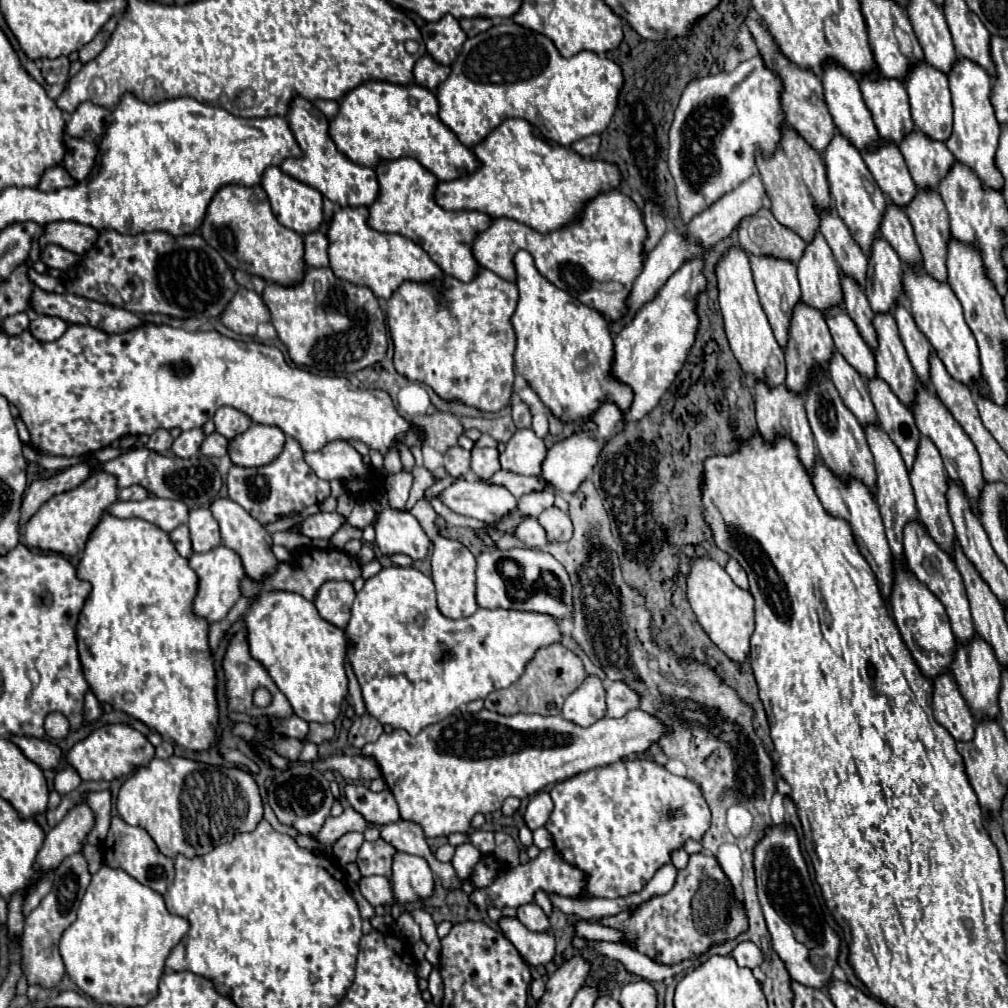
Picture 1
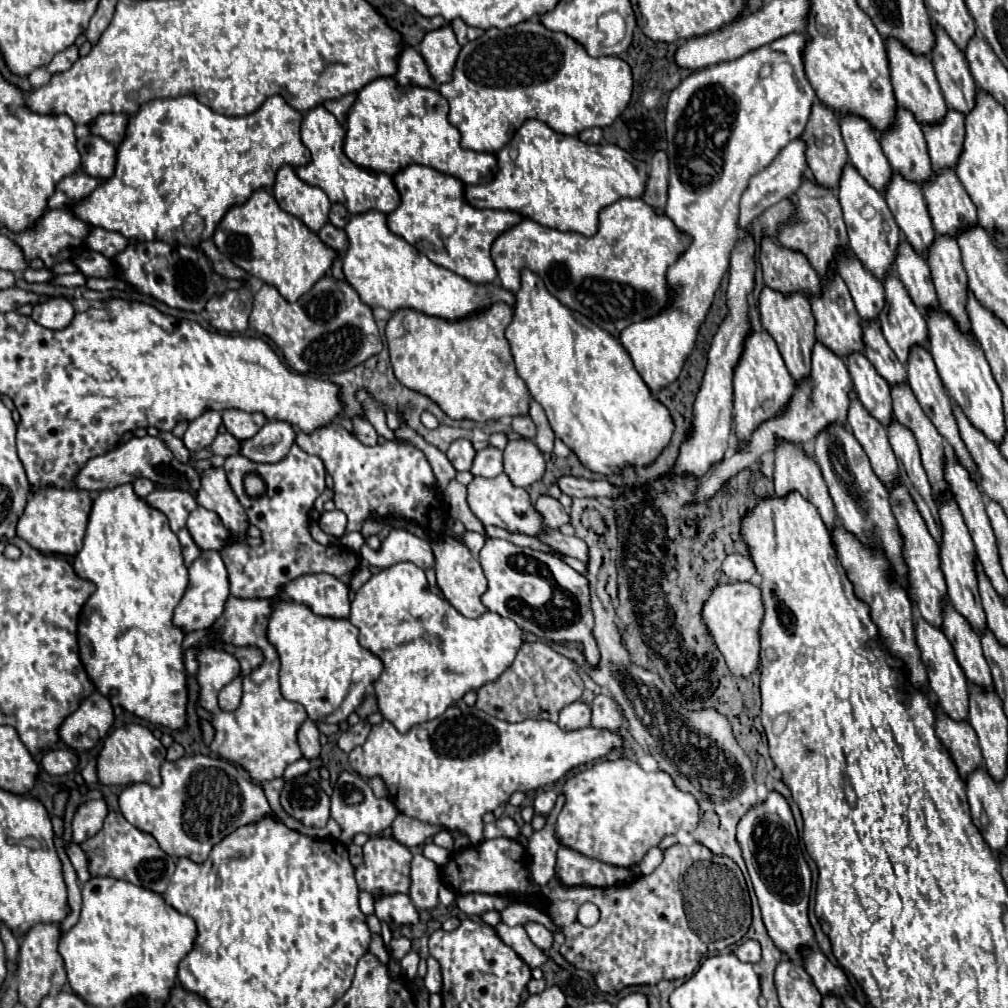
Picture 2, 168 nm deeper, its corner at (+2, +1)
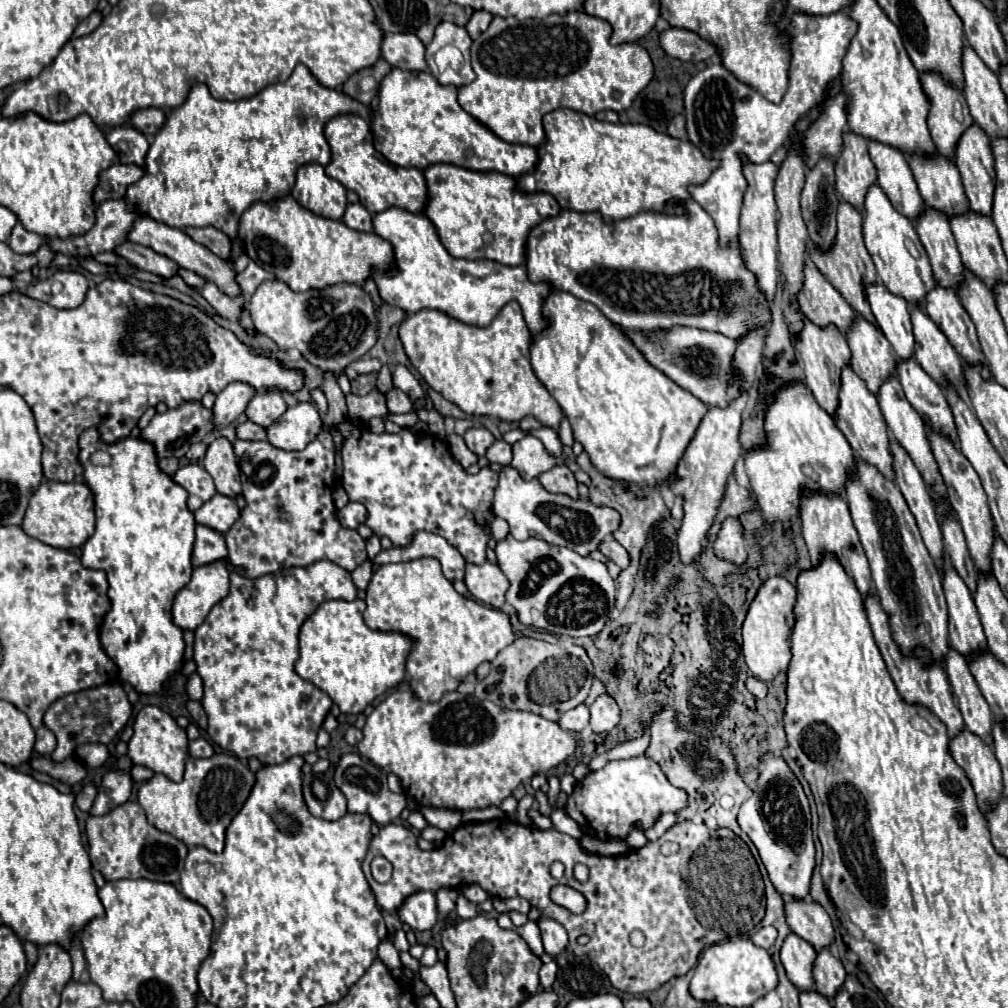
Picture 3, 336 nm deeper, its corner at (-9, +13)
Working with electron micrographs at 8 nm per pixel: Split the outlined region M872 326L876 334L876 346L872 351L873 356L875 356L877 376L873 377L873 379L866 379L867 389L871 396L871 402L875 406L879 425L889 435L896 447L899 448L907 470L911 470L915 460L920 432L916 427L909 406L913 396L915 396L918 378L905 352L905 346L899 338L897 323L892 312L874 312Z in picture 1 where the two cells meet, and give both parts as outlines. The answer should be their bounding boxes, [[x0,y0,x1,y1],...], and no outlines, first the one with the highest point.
[[872,312,918,407],[866,376,920,470]]

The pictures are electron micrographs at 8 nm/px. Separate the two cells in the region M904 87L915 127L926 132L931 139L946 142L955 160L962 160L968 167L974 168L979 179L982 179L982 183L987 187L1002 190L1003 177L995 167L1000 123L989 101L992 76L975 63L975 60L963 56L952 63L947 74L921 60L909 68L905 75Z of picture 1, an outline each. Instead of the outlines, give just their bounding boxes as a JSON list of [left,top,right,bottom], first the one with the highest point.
[[946,56,1003,190],[904,60,952,142]]

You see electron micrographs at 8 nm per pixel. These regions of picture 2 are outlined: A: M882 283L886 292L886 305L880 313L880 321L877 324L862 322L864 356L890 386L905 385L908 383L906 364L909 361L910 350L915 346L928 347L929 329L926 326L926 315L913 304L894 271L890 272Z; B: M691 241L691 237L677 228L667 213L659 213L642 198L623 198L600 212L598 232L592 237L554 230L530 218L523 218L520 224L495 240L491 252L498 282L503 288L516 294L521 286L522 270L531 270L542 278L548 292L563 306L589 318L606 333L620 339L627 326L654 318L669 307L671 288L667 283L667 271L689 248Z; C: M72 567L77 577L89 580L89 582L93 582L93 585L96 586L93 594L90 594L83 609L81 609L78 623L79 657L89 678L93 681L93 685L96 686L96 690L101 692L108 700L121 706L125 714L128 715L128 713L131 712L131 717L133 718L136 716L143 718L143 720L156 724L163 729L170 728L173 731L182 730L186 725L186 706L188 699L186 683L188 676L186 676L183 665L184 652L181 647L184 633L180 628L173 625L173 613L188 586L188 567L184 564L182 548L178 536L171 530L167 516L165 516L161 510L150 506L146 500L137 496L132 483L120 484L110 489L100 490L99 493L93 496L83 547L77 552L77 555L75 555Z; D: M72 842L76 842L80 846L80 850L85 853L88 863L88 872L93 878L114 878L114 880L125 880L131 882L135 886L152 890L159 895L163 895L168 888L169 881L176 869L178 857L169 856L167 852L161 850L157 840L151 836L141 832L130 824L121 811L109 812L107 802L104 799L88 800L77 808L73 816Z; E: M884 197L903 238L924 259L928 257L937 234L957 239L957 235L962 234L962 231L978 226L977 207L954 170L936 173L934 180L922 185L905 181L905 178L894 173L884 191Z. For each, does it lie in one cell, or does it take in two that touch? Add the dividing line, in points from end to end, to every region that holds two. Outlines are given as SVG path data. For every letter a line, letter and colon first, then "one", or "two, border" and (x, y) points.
A: two, border (877, 323), (884, 340), (896, 357), (905, 365)
B: one
C: one
D: two, border (109, 812), (105, 816), (101, 827), (90, 837), (86, 837), (78, 844)
E: two, border (920, 185), (933, 229), (937, 233)

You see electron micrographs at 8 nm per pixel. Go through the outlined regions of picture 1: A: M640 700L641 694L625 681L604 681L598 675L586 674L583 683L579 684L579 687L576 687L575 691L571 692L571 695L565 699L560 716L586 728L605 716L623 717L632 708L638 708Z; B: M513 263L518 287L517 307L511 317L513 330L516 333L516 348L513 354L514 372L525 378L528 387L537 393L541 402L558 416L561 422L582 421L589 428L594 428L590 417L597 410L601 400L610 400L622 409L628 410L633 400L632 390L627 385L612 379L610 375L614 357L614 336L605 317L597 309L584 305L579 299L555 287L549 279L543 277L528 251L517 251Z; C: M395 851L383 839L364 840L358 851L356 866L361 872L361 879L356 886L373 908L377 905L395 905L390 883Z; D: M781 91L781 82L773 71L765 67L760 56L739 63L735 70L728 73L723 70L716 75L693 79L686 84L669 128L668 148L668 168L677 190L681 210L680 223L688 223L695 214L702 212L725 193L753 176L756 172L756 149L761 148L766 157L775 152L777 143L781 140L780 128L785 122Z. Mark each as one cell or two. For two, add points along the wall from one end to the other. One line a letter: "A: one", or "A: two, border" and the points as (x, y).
A: two, border (605, 681), (605, 698), (606, 715)
B: one
C: two, border (361, 876), (381, 875), (389, 878)
D: one

